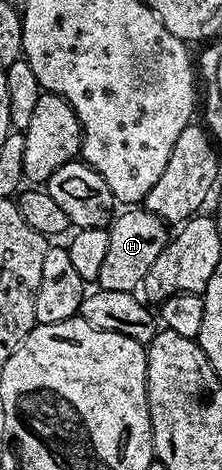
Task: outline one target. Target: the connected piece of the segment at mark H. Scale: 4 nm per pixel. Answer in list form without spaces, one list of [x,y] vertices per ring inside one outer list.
[[[143,208],[125,210],[128,210],[125,214],[117,213],[107,227],[110,248],[106,251],[106,264],[102,264],[102,272],[96,277],[99,289],[110,292],[135,291],[143,283],[146,272],[150,272],[150,264],[162,256],[162,248],[170,241],[169,223]]]

